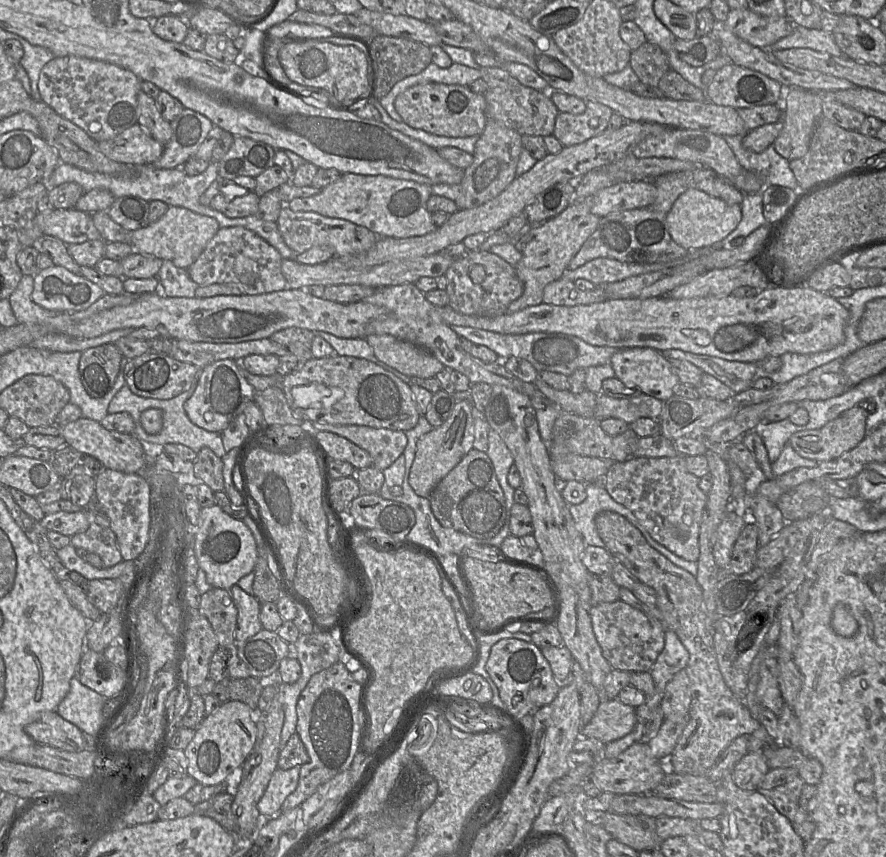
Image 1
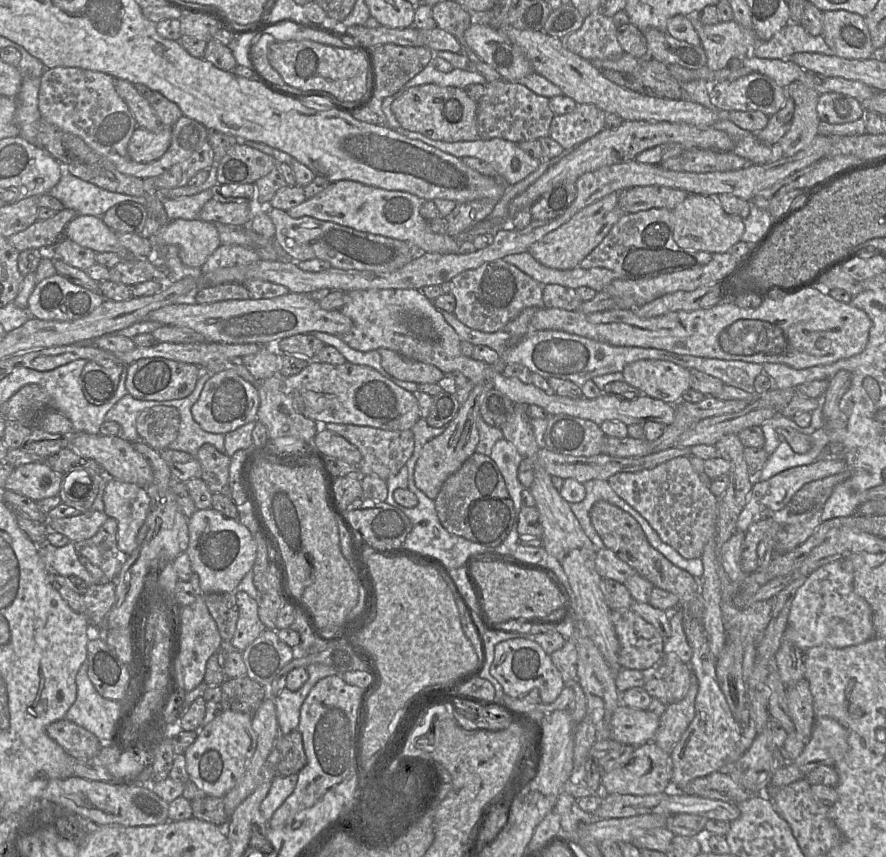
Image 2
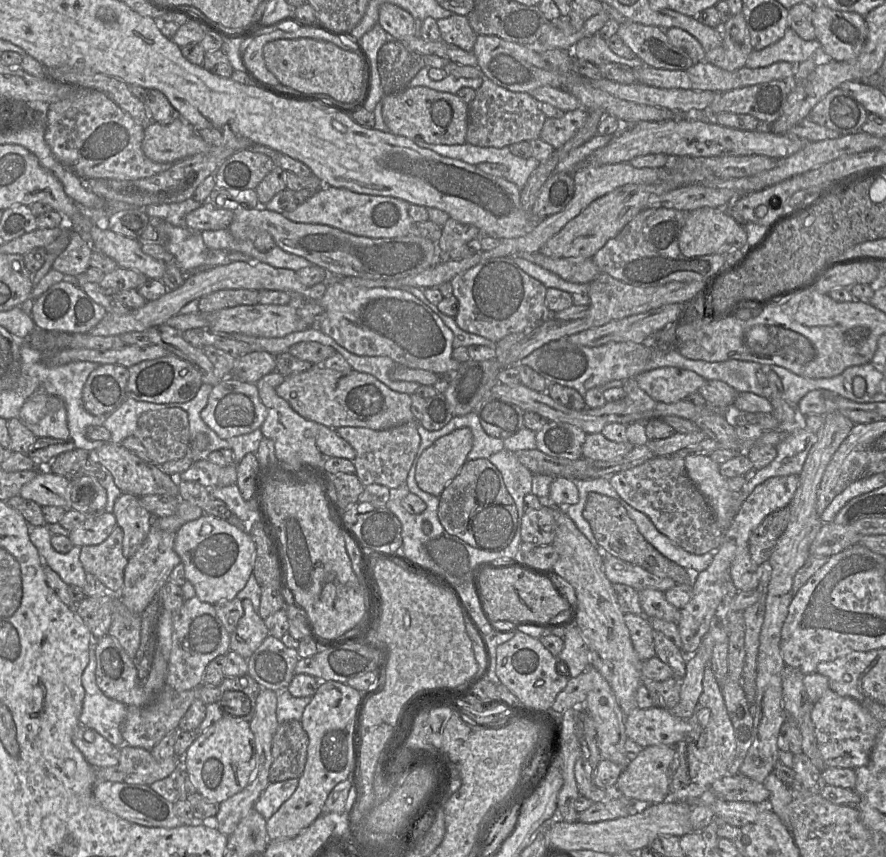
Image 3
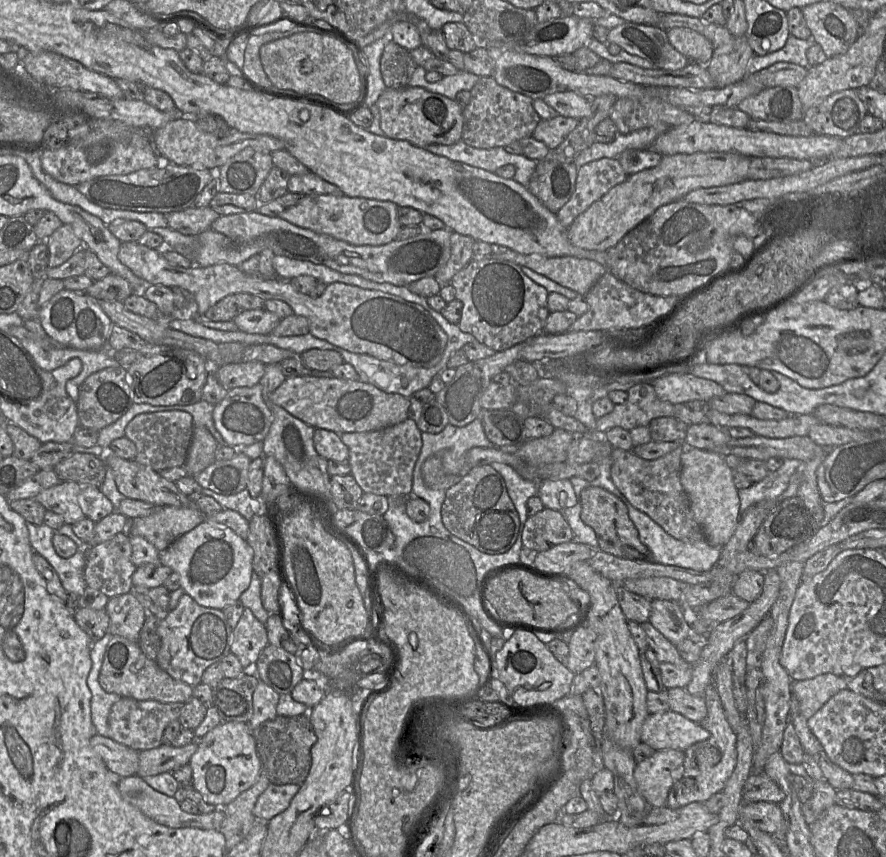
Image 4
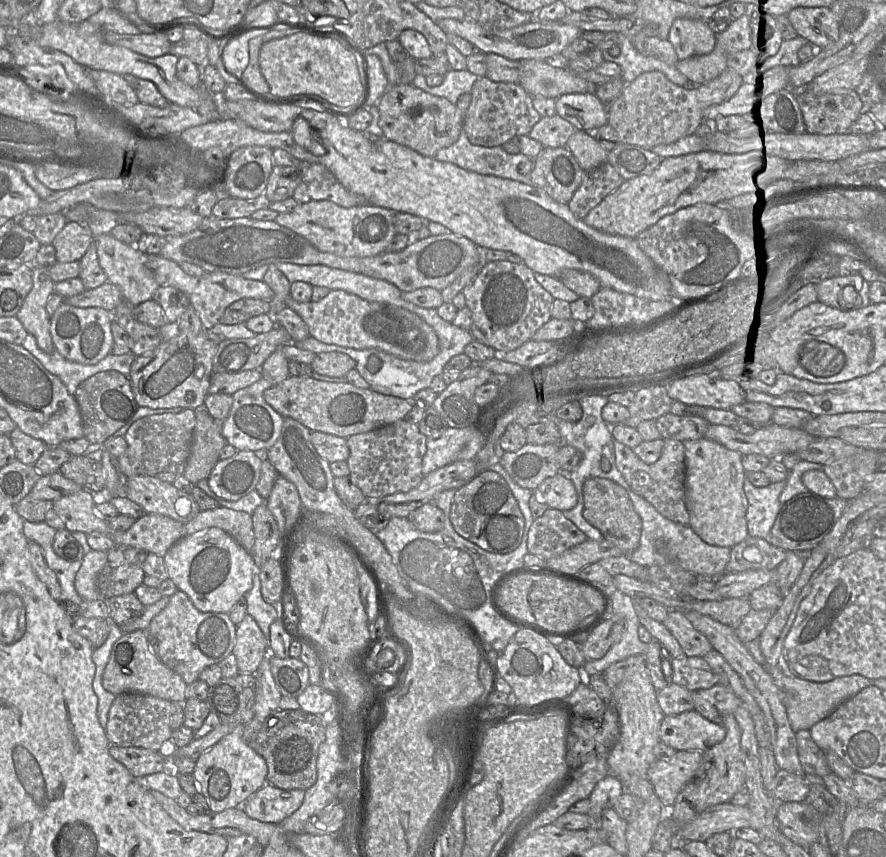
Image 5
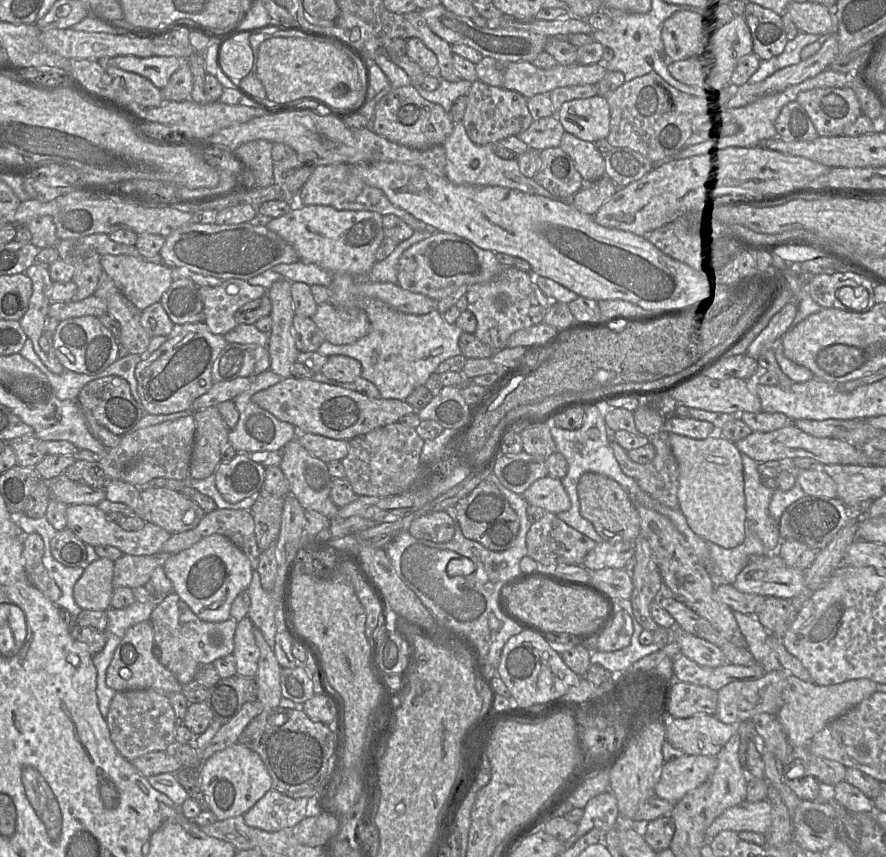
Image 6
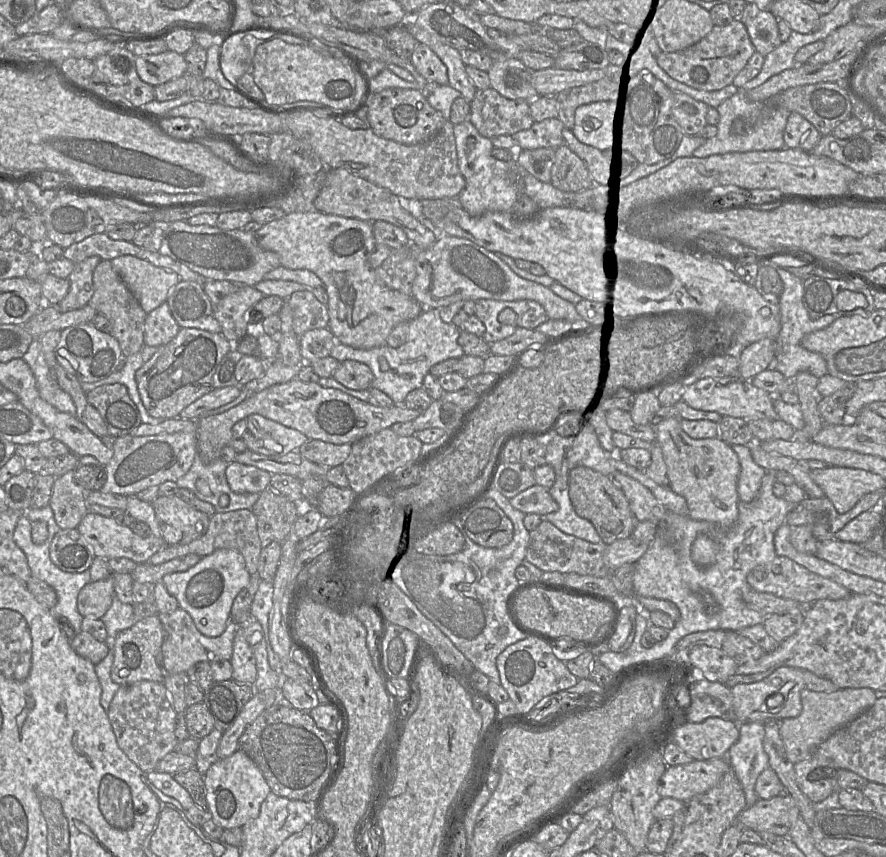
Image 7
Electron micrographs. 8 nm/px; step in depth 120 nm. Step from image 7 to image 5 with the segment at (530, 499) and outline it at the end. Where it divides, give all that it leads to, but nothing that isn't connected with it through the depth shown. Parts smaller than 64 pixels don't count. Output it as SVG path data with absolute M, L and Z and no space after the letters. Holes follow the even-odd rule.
M560 472L543 480L532 491L532 494L547 508L561 512L573 509L577 503L577 495L573 483L567 474Z

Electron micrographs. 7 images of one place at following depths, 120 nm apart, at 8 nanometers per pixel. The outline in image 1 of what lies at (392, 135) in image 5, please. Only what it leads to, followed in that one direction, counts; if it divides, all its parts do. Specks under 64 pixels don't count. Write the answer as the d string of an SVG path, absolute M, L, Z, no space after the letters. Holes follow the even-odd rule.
M424 83L411 86L395 98L394 107L405 124L437 136L480 136L487 121L484 94L474 93L467 86L457 84Z

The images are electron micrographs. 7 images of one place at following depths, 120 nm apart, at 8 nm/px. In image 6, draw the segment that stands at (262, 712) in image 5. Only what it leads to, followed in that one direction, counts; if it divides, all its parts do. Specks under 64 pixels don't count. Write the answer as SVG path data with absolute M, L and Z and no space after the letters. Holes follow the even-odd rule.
M254 626L254 638L260 651L258 660L258 671L255 676L257 686L257 700L261 702L264 709L279 706L282 699L279 665L274 650L266 642L261 630Z

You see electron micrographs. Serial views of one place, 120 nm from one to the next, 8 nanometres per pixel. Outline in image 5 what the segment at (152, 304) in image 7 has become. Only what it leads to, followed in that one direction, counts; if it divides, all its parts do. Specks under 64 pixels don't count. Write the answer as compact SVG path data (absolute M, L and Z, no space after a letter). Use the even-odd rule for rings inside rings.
M110 233L94 237L94 243L99 264L107 276L107 281L120 289L124 301L134 307L153 298L154 292L160 285L153 272L147 267L147 259L150 254L145 254L134 245L128 245L115 239Z

